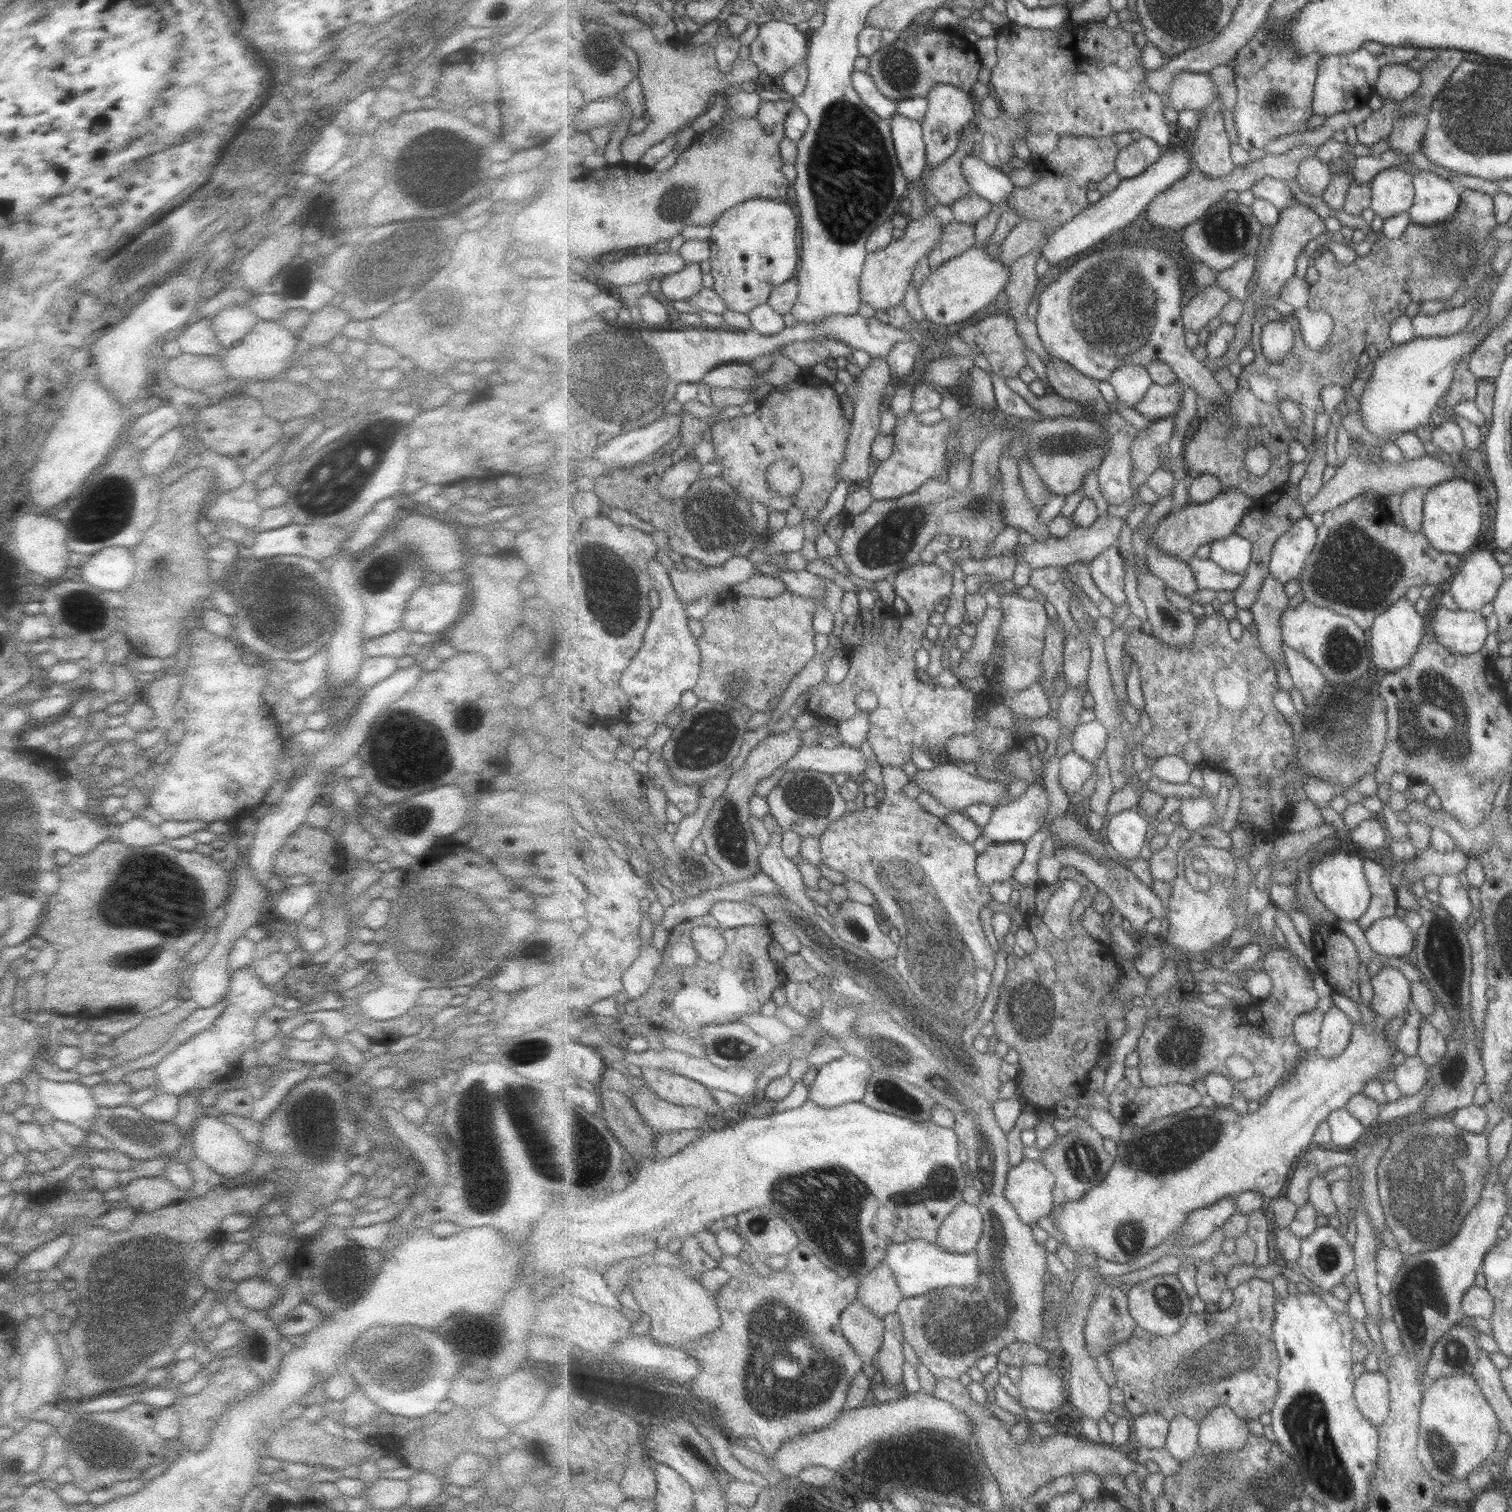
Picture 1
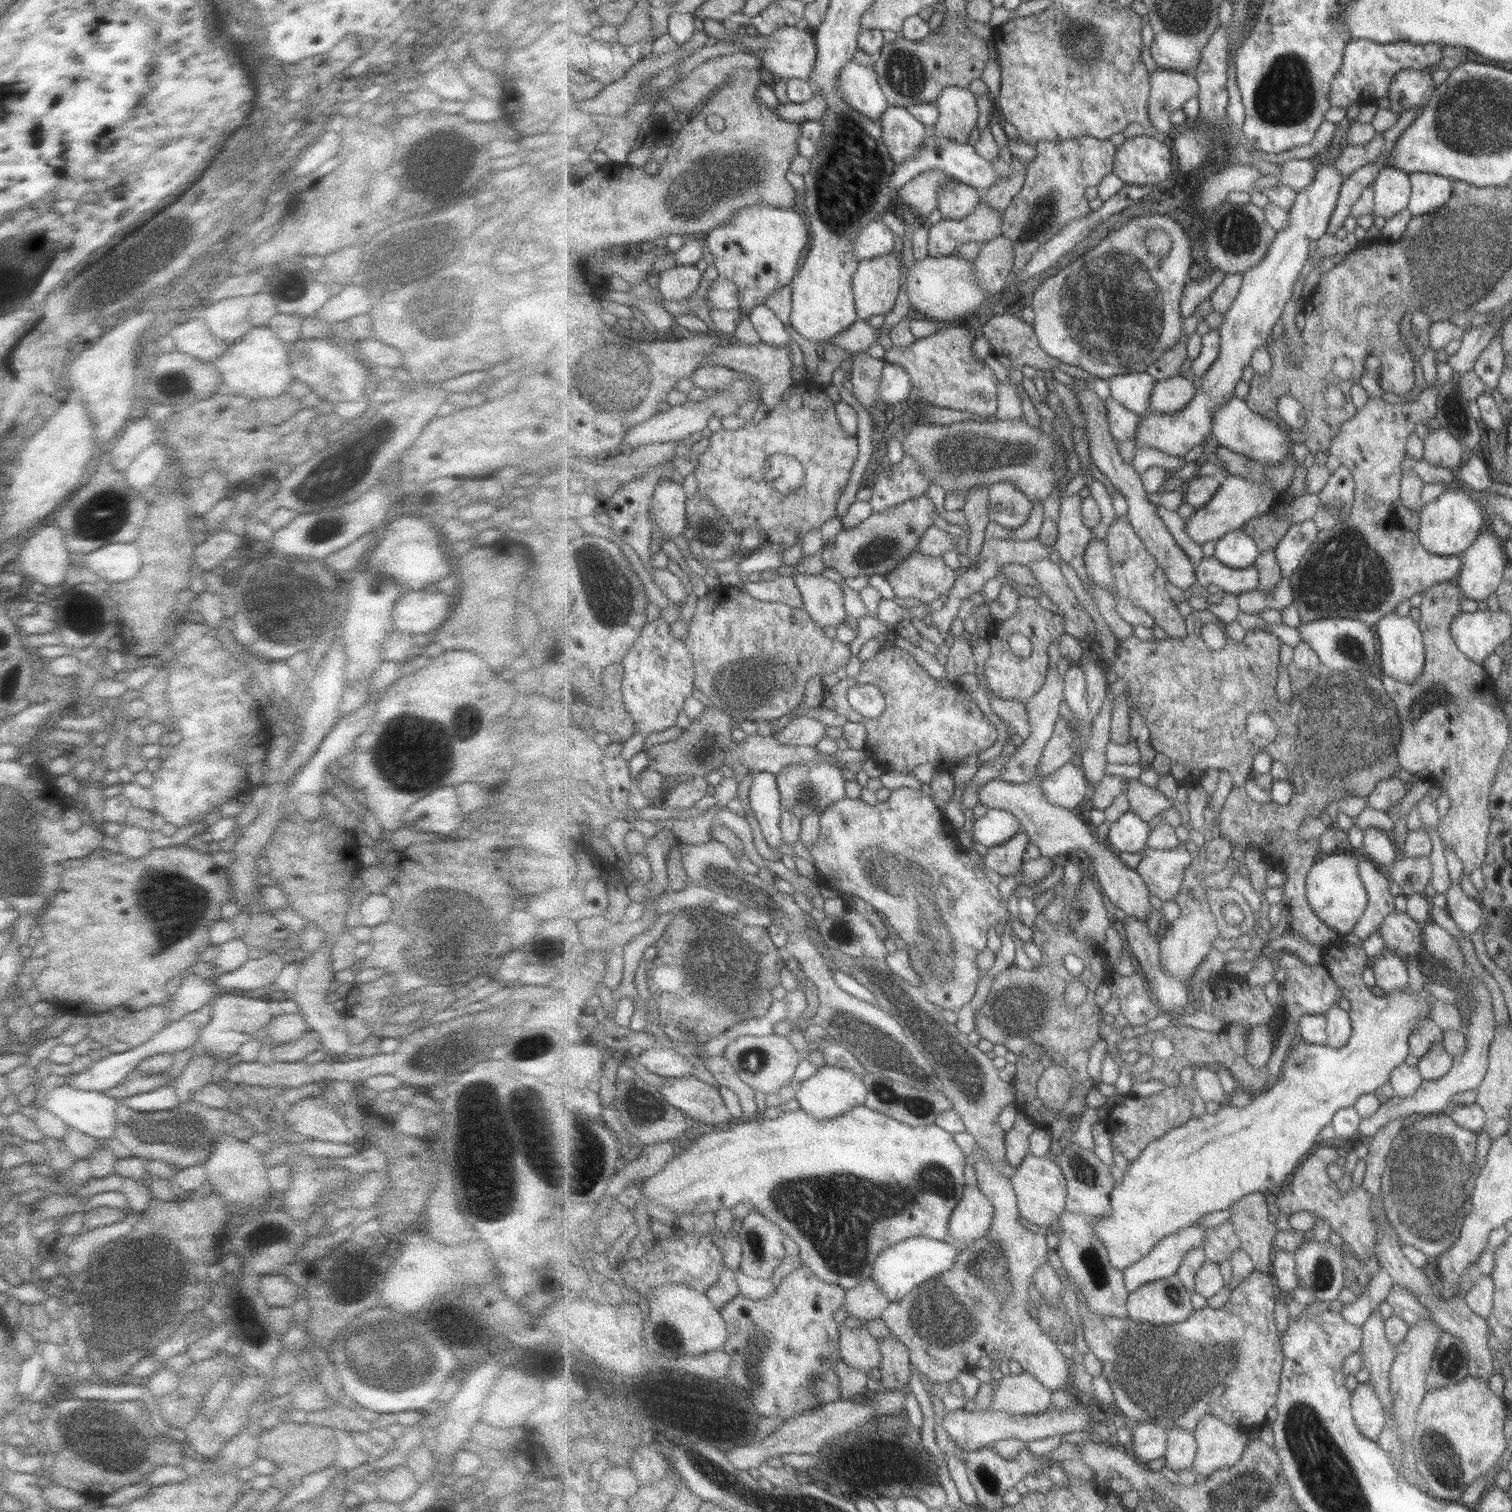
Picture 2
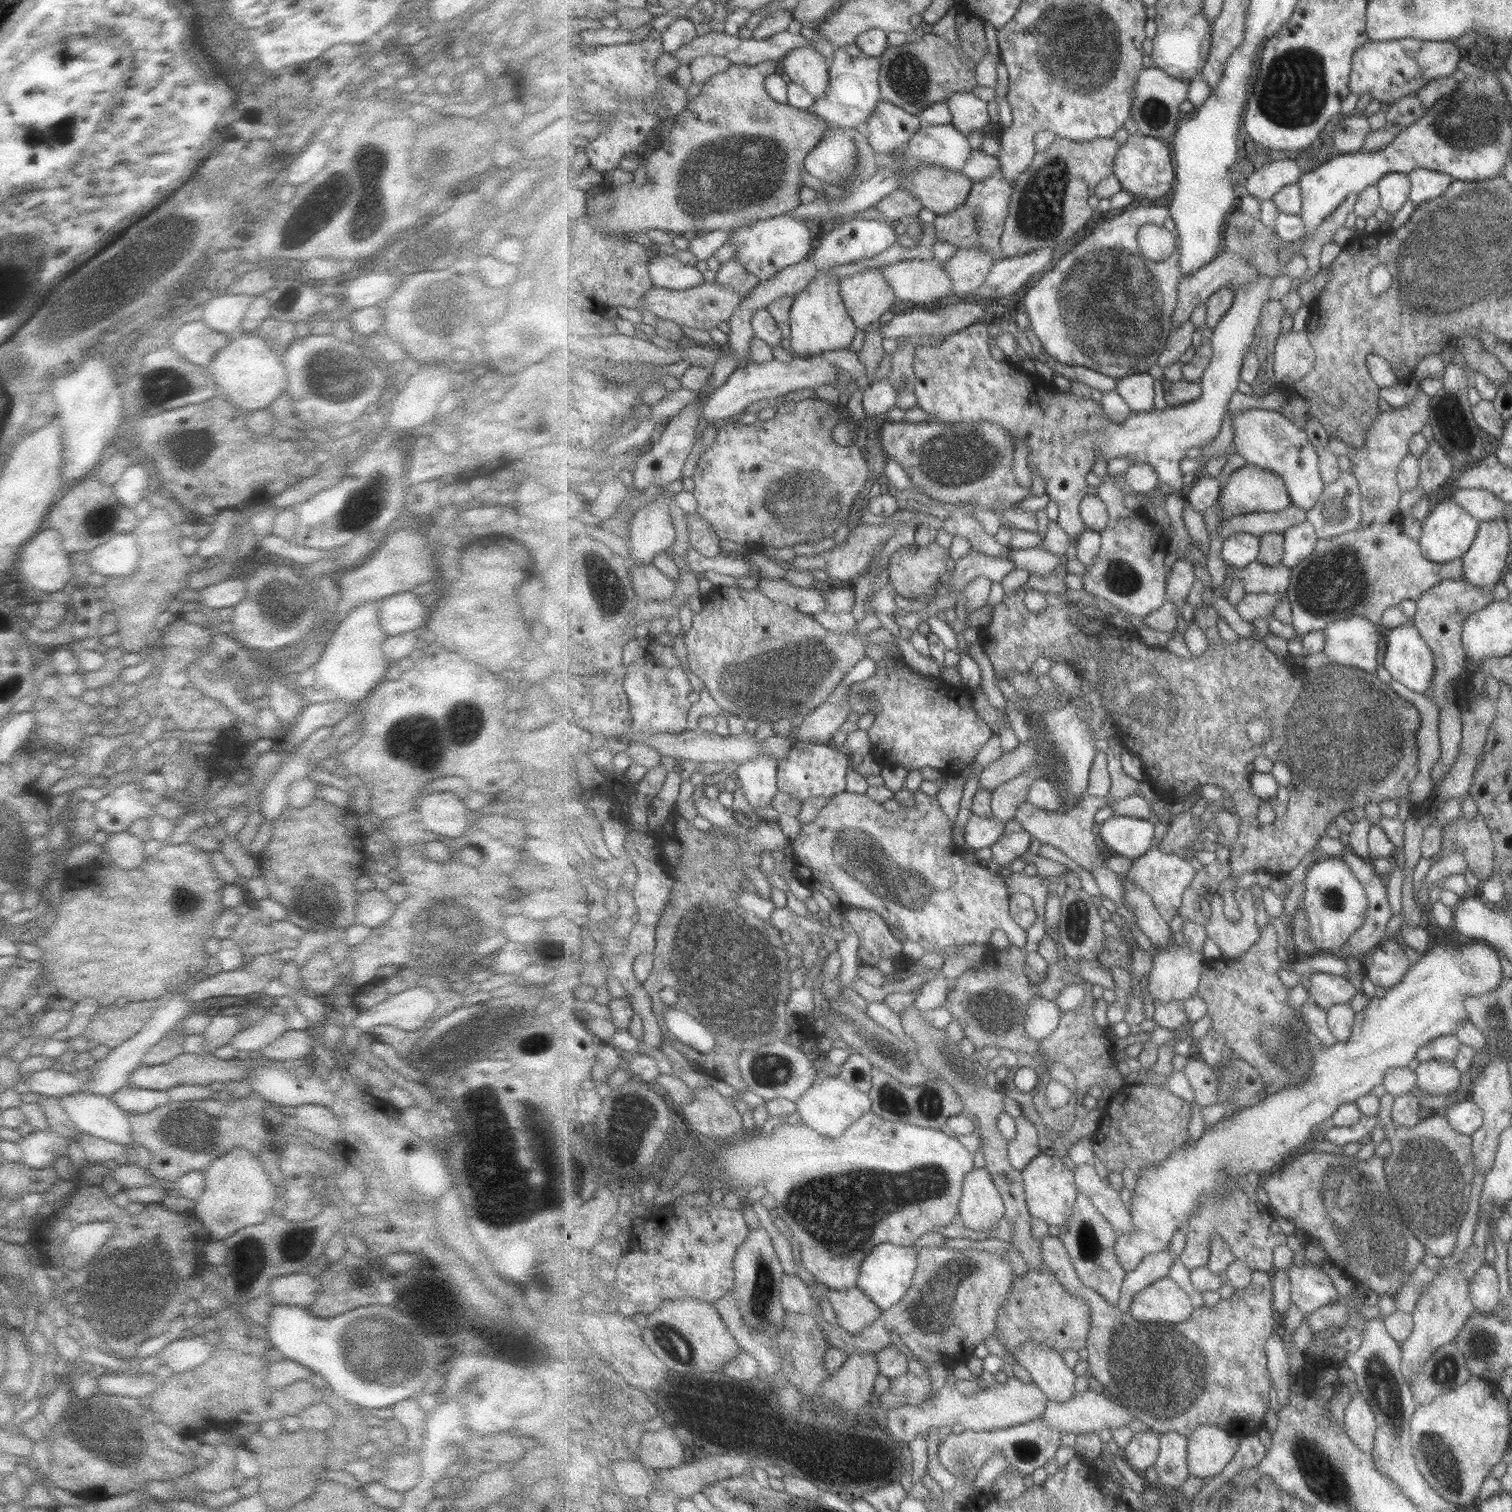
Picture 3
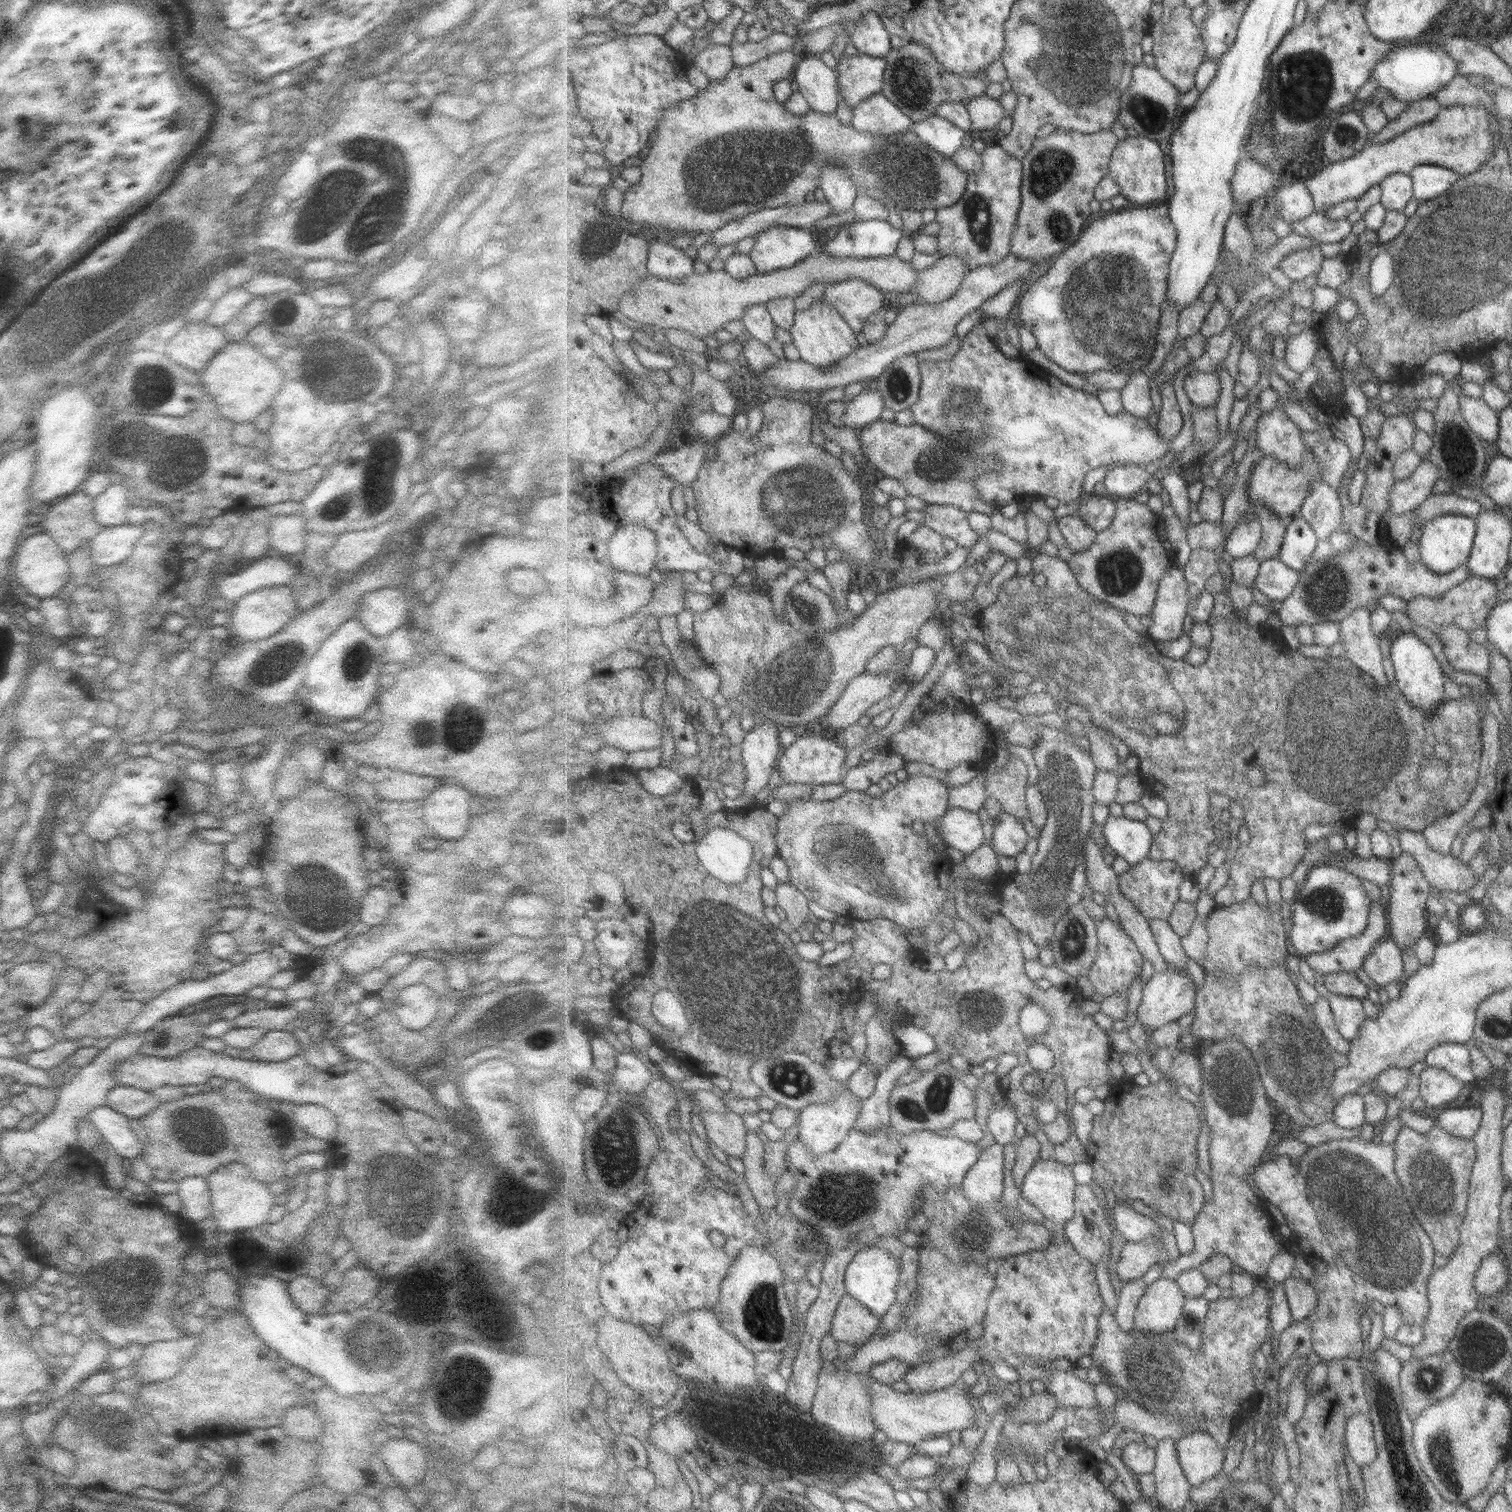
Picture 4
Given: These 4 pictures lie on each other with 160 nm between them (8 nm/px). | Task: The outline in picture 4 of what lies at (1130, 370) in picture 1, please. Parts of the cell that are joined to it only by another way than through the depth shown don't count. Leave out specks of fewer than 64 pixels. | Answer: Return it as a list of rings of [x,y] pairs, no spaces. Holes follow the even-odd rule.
[[[1145,372],[1133,373],[1129,382],[1122,388],[1123,408],[1139,418],[1147,418],[1153,412],[1153,400],[1151,400],[1150,375]]]

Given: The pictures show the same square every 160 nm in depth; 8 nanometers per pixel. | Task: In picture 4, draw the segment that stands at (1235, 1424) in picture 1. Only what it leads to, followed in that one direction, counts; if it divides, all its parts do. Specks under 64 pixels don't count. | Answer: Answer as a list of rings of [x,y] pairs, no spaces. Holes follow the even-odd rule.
[[[1198,1430],[1176,1442],[1178,1457],[1191,1486],[1199,1488],[1221,1473],[1226,1449],[1205,1430]]]

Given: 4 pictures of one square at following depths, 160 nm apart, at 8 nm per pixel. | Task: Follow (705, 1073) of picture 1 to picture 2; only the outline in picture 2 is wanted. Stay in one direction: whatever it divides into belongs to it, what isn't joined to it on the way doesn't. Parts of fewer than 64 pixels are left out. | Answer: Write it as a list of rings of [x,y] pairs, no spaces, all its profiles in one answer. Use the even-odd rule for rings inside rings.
[[[649,1047],[641,1051],[639,1055],[636,1055],[635,1060],[646,1070],[663,1076],[666,1080],[692,1076],[691,1062],[683,1055],[674,1051],[673,1047],[672,1049]]]

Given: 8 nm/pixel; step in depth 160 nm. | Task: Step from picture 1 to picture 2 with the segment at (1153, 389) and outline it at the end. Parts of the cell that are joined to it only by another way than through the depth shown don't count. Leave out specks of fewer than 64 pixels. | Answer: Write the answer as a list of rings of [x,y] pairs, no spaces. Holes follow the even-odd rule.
[[[1184,373],[1156,381],[1149,410],[1173,414],[1189,405],[1198,392],[1196,384]]]

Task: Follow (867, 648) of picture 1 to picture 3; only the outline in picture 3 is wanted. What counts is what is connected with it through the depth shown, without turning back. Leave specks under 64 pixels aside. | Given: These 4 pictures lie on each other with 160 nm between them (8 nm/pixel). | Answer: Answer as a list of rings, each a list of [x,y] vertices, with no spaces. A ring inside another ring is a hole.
[[[937,543],[925,546],[914,544],[902,548],[889,558],[888,586],[907,601],[916,601],[921,606],[927,605],[935,600],[937,588],[941,588],[943,584],[942,576],[949,571],[947,568],[949,559],[949,549]],[[891,659],[878,665],[875,675],[869,681],[859,682],[848,687],[845,702],[851,707],[852,713],[863,716],[867,712],[874,712],[876,716],[873,727],[868,731],[874,758],[890,760],[897,766],[908,768],[910,771],[919,768],[936,768],[941,770],[966,769],[975,762],[976,756],[983,746],[994,736],[993,730],[975,712],[973,708],[973,692],[962,688],[953,688],[944,684],[939,678],[925,677],[913,670],[905,663],[893,665]],[[874,696],[876,703],[872,707],[866,705],[866,698]]]

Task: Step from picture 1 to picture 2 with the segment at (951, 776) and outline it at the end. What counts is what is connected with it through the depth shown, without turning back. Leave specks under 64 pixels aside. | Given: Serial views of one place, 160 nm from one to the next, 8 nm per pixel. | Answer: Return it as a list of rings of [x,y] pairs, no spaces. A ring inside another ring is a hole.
[[[1000,778],[993,779],[980,788],[979,802],[985,803],[991,809],[1003,809],[1014,813],[1024,831],[1031,837],[1031,842],[1038,847],[1040,856],[1052,859],[1053,856],[1059,856],[1065,852],[1077,852],[1084,856],[1091,862],[1087,872],[1091,874],[1098,887],[1103,890],[1103,894],[1116,908],[1123,910],[1126,917],[1134,916],[1139,920],[1149,920],[1152,913],[1152,892],[1136,869],[1127,867],[1119,855],[1115,856],[1105,845],[1097,842],[1094,828],[1080,810],[1069,810],[1051,804],[1048,797],[1044,796],[1043,780],[1045,778],[1015,784],[1005,782]]]

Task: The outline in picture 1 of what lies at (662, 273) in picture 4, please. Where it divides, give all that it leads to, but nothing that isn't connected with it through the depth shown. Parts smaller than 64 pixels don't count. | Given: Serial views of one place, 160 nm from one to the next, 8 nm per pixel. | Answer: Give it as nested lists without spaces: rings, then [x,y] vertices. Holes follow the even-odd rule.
[[[699,263],[687,264],[683,270],[660,278],[666,301],[687,301],[703,288],[703,270]]]

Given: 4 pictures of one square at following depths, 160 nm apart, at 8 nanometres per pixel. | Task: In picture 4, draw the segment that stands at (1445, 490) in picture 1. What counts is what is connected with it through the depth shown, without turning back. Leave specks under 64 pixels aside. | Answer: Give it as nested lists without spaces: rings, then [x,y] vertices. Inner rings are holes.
[[[1455,514],[1439,516],[1433,522],[1426,524],[1416,538],[1419,543],[1422,563],[1442,576],[1464,566],[1473,547],[1473,528],[1477,528],[1477,526],[1473,526],[1471,517],[1465,518],[1463,515]]]

